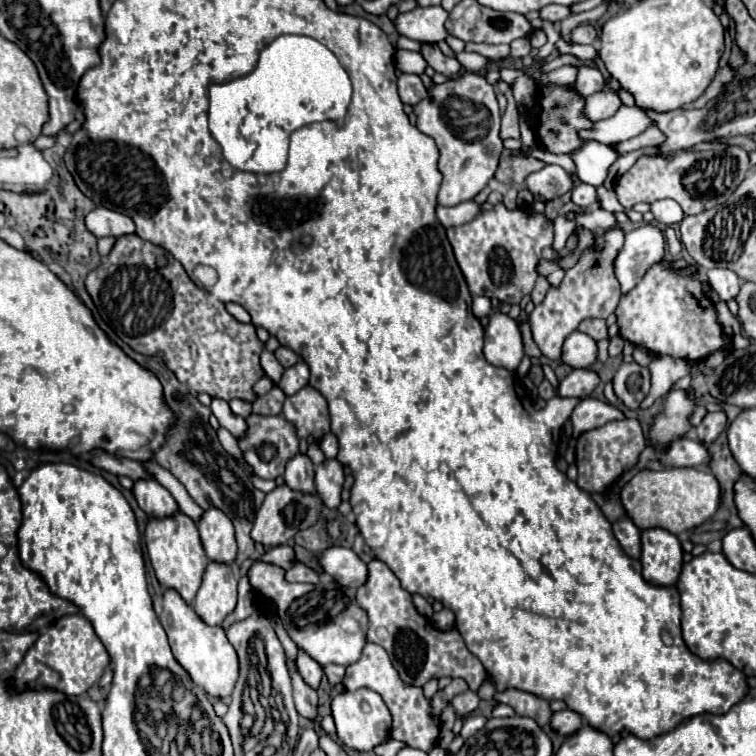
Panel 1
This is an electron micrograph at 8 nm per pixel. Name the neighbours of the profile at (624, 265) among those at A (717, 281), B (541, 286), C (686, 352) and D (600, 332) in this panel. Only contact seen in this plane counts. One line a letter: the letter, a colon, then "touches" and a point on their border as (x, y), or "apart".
A: apart
B: apart
C: touches (643, 274)
D: apart

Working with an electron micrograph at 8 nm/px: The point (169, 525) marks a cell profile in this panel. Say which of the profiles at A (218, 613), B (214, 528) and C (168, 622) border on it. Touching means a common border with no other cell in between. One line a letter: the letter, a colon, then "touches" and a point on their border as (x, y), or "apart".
A: touches (200, 581)
B: touches (201, 541)
C: touches (179, 594)

